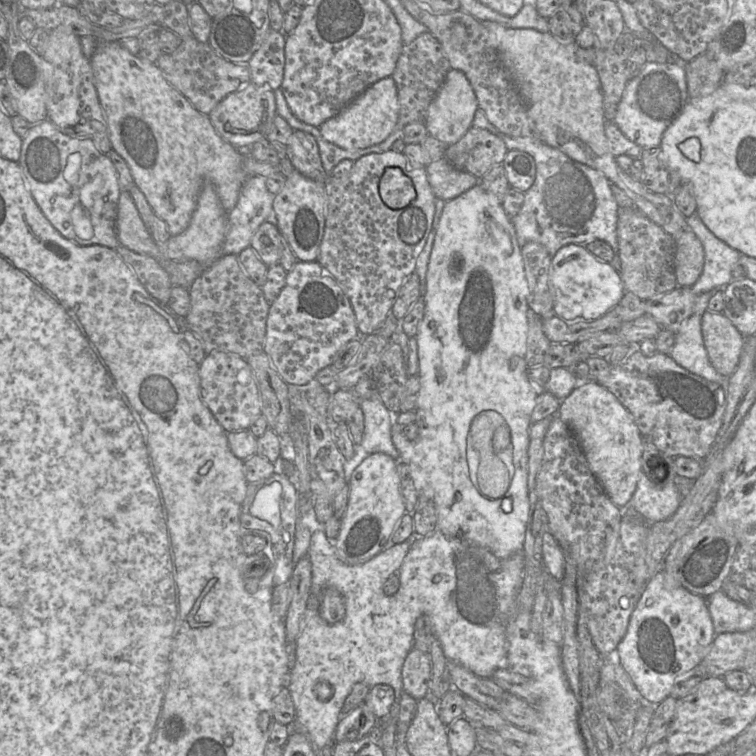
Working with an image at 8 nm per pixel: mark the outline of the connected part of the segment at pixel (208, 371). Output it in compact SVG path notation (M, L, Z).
M213 351L206 355L199 366L200 391L204 404L219 425L227 432L249 430L251 424L261 416L261 398L255 374L247 360L231 352Z

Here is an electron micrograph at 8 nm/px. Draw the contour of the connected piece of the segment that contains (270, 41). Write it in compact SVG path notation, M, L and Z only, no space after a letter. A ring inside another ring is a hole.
M269 30L248 61L250 82L272 90L281 87L285 67L285 42L285 33Z

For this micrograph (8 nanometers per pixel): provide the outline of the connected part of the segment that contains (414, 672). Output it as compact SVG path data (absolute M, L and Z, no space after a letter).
M412 648L402 667L403 692L416 701L427 696L431 678L430 654Z

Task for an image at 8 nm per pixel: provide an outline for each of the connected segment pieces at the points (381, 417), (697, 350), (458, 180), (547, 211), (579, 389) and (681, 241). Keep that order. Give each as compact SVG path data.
M378 393L360 400L360 408L364 416L364 435L361 447L368 454L384 453L401 461L391 436L394 416L384 406Z
M717 287L696 296L693 313L680 325L670 352L674 361L693 374L719 384L726 394L730 376L718 373L710 363L702 336L702 316L710 298L725 287Z
M446 158L430 162L426 171L434 195L444 201L459 196L479 181L476 176L455 167Z
M478 107L472 126L488 130L499 137L508 150L521 150L530 154L536 165L536 177L532 186L524 193L525 199L519 213L511 217L517 238L522 244L538 242L553 257L567 244L586 245L593 240L607 242L614 251L613 267L620 273L617 221L619 205L606 176L583 163L573 160L560 150L542 141L529 137L510 137L492 125L485 111Z
M594 380L580 381L570 395L562 400L557 414L576 437L589 470L605 494L617 507L626 506L642 473L644 443L632 414L614 394Z
M689 229L675 236L674 271L679 287L691 287L701 276L704 249L695 233Z

